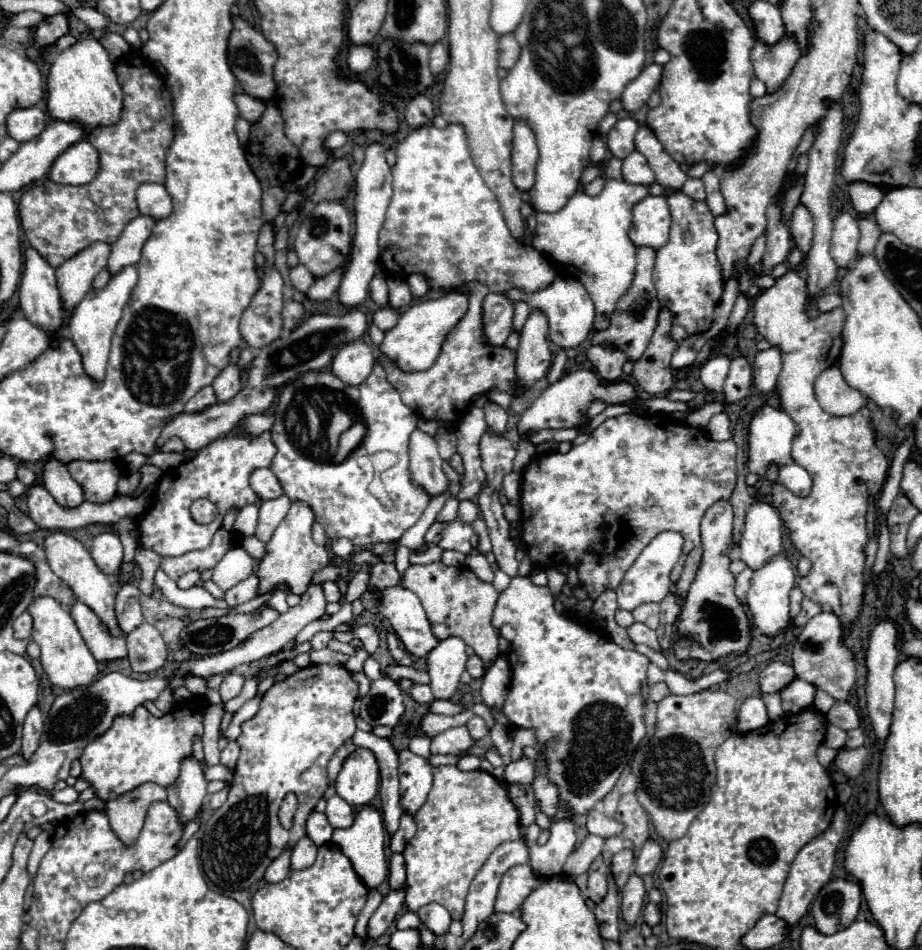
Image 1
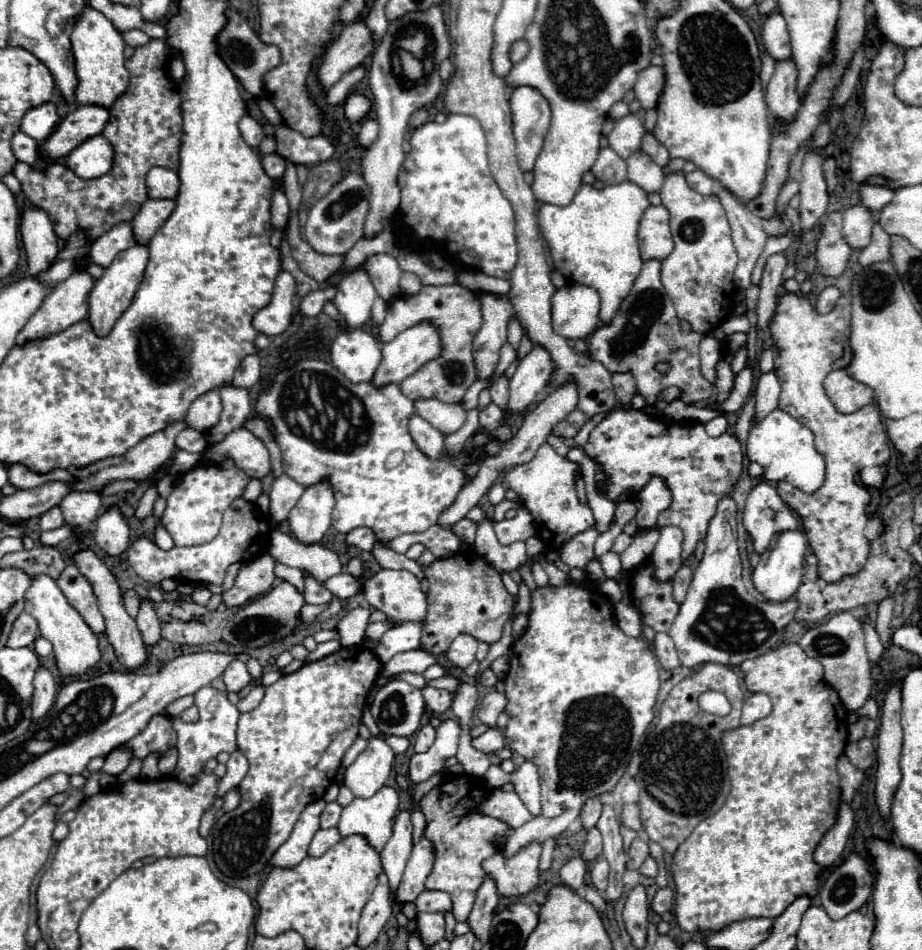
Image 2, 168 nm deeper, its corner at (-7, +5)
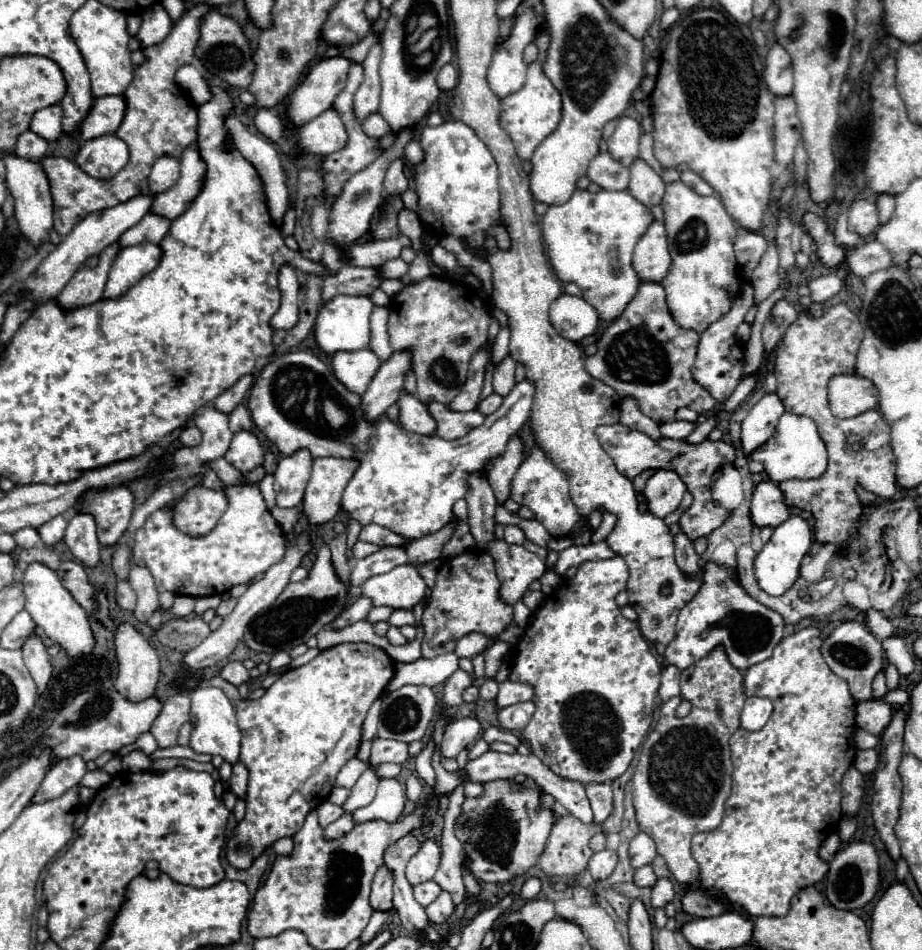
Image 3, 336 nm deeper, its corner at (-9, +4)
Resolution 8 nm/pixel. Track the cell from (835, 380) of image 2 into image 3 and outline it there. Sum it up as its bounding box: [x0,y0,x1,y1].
[829,376,877,418]

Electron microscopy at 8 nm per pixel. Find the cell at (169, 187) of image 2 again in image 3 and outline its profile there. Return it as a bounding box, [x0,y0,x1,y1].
[149,156,179,194]

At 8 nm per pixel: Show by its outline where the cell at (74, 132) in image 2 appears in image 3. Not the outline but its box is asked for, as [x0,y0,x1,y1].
[81,96,125,140]

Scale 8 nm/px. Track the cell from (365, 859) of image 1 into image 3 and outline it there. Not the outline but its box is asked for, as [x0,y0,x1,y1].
[353,780,405,822]

